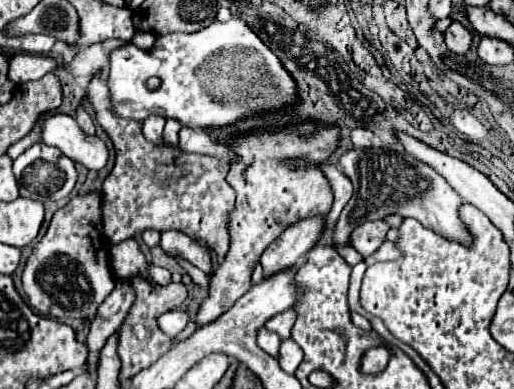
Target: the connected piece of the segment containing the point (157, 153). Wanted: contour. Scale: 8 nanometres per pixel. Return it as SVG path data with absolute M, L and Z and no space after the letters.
M92 76L86 98L96 110L96 120L116 148L116 164L104 180L104 236L120 244L144 230L180 230L194 240L204 240L224 258L230 246L228 216L234 208L234 192L226 182L228 162L206 154L190 154L168 142L152 144L142 134L140 120L120 120L112 116L108 84Z

